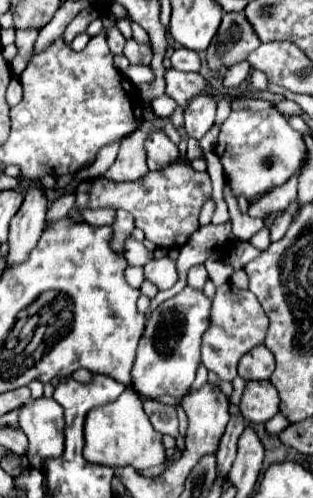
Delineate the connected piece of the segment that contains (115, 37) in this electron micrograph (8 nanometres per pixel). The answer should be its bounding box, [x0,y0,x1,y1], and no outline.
[106,23,126,54]

